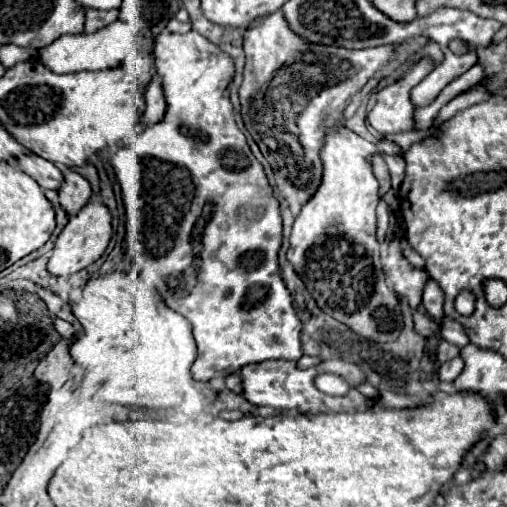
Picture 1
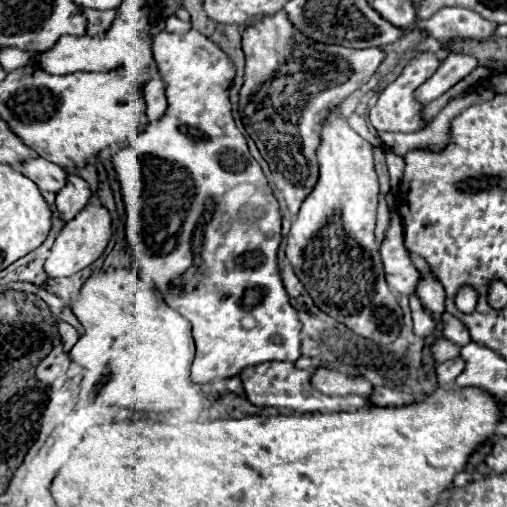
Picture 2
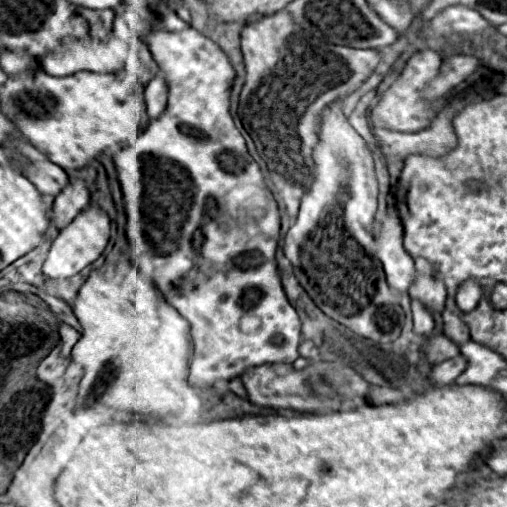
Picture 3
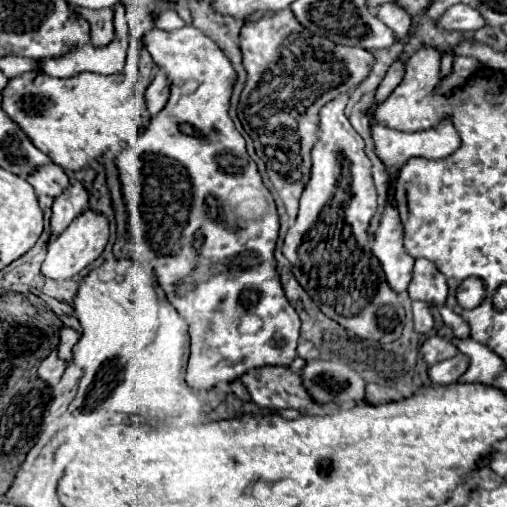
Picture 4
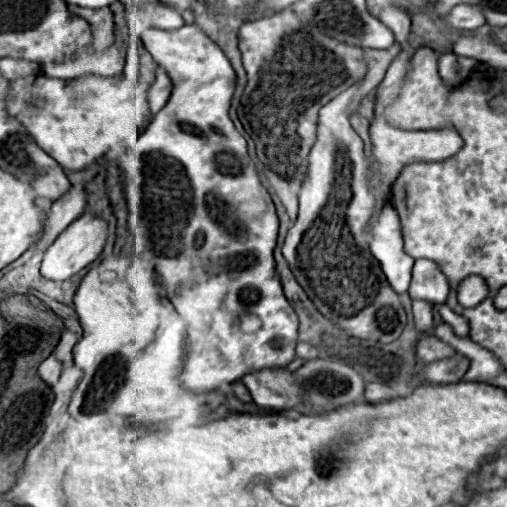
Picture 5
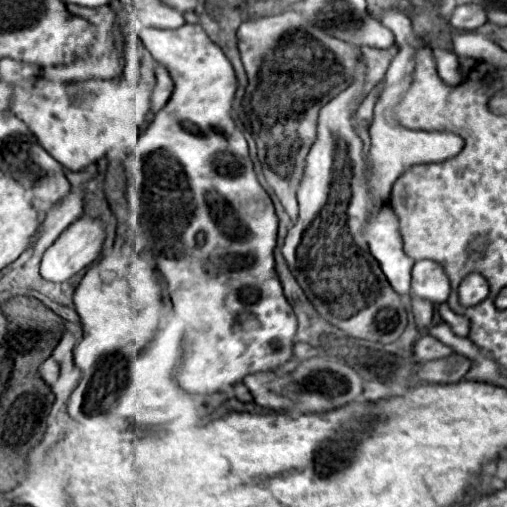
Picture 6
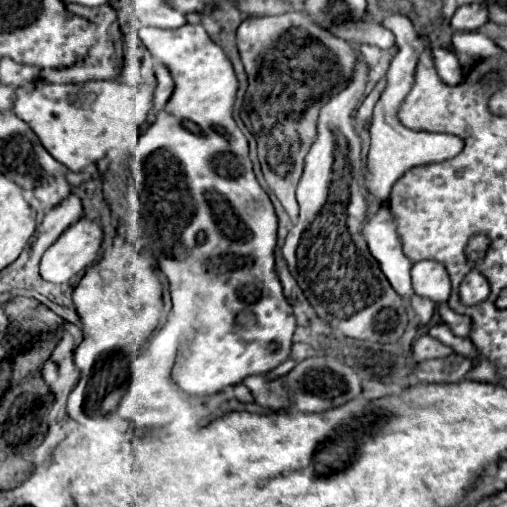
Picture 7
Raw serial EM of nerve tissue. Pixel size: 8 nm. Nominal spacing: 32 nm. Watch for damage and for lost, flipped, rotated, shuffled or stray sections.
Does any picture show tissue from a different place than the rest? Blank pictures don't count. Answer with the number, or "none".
none

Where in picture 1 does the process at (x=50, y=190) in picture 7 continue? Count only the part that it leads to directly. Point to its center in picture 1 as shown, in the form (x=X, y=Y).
(x=46, y=173)

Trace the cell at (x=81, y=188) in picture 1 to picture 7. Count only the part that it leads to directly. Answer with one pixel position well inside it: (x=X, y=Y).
(x=55, y=223)

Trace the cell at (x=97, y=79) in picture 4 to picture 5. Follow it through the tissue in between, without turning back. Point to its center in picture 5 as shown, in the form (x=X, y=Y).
(x=77, y=121)

